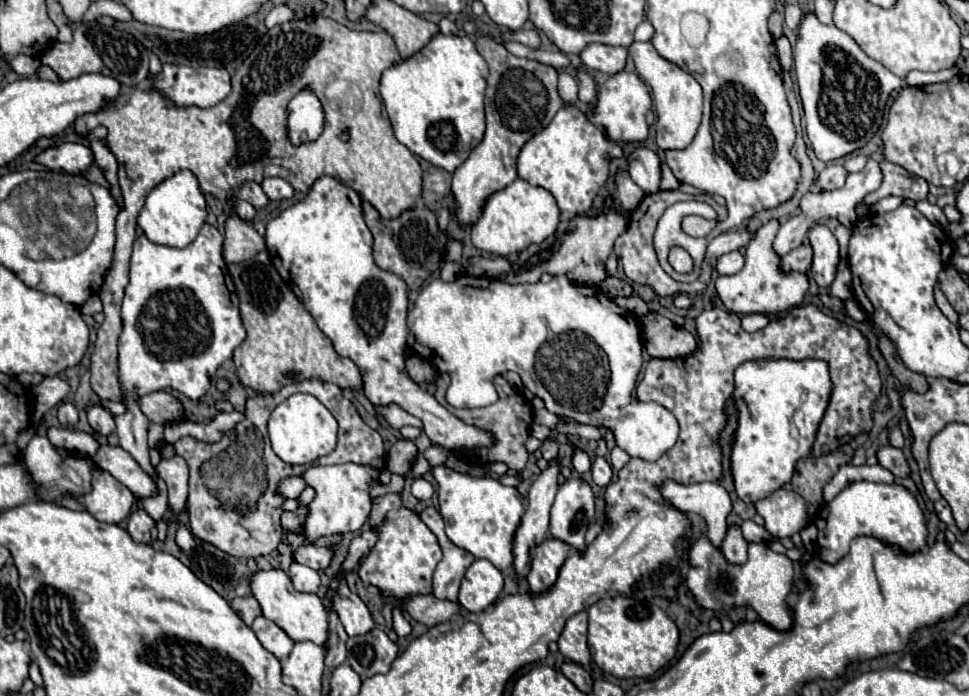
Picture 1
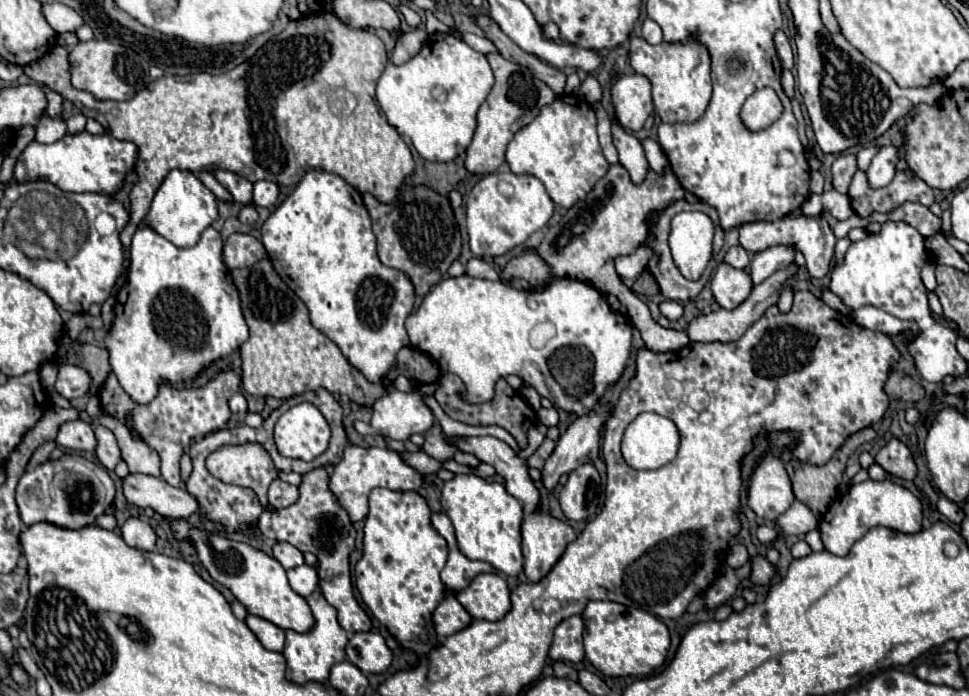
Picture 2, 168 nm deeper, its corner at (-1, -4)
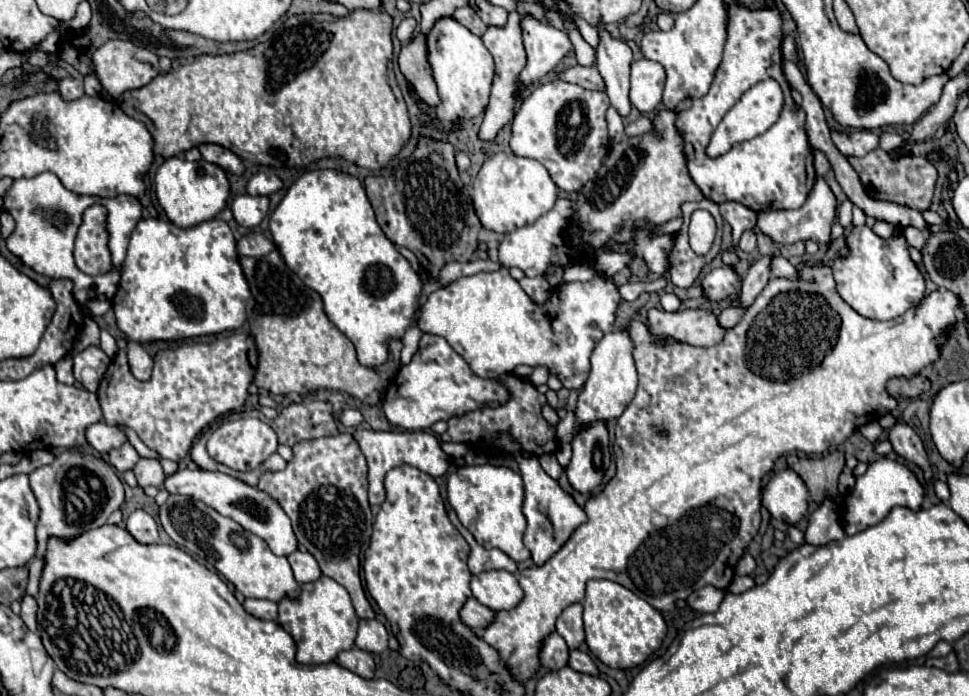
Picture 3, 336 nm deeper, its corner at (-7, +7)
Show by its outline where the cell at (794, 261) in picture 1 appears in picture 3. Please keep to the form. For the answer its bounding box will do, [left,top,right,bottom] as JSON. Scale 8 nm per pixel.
[649,309,727,347]

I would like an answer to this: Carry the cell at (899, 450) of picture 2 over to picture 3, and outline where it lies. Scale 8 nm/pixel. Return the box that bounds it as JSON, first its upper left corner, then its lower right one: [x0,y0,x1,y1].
[889,423,931,477]

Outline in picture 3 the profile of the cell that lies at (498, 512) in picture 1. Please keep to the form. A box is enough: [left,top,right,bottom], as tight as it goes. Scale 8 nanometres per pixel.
[447,465,529,561]

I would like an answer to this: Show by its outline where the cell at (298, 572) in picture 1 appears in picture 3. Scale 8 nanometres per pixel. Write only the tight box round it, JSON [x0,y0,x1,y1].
[287,549,321,583]

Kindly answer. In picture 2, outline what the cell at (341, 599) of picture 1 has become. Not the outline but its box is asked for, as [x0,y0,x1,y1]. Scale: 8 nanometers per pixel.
[257,466,371,632]

